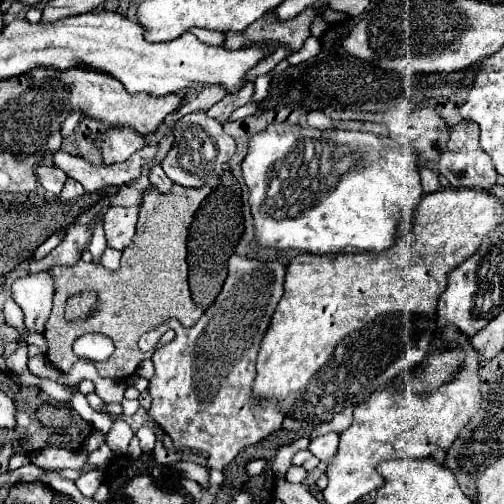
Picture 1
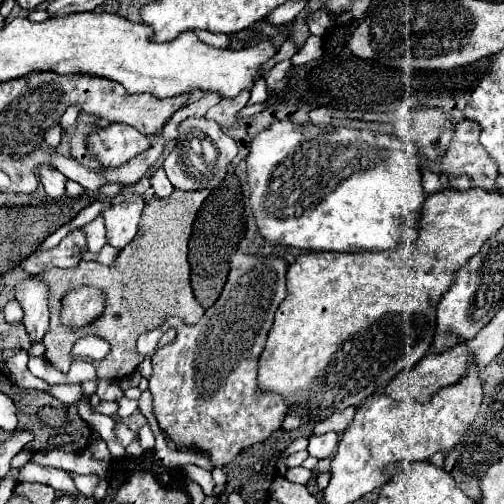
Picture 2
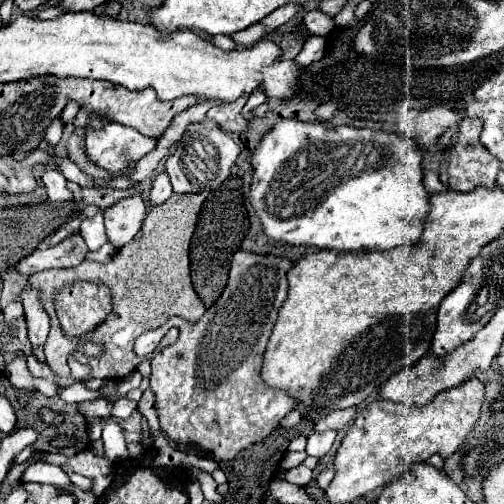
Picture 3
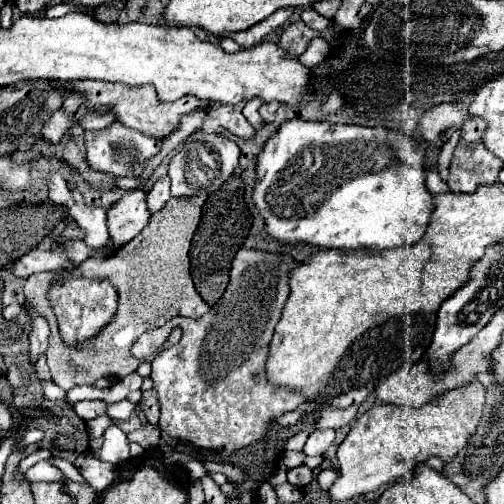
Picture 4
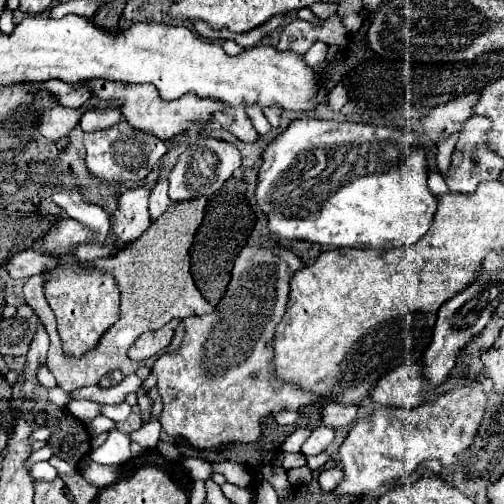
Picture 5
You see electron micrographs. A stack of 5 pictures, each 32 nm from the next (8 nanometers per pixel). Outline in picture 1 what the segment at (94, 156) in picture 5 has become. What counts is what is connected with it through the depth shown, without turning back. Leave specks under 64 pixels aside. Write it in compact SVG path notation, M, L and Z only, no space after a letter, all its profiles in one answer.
M116 128L112 132L102 132L102 154L106 164L116 164L128 160L136 150L140 150L146 142L140 134L132 130Z

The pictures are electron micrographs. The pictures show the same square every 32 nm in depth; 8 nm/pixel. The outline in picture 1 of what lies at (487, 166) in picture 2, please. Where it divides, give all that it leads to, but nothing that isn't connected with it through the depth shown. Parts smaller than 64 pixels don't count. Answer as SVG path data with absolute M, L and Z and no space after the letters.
M460 122L450 130L450 138L448 138L446 150L442 152L442 158L438 162L438 170L440 170L440 174L444 174L450 180L450 184L454 188L478 188L478 190L484 190L484 188L494 186L496 176L498 176L490 156L480 148L478 128L472 122Z

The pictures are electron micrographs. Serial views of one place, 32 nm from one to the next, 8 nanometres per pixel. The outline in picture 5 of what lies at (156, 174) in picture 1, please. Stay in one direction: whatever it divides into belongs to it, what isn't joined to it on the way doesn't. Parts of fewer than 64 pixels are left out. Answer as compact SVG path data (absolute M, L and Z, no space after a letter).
M162 178L154 184L152 192L150 192L150 216L152 220L156 216L160 216L162 212L166 212L170 204L170 198L168 198L168 178Z

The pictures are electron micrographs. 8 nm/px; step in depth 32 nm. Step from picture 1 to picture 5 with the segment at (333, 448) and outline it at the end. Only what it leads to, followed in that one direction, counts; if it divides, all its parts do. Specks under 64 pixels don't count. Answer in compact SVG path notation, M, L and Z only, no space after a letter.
M318 426L318 428L310 434L310 438L304 442L302 452L304 452L306 456L322 454L322 452L328 448L328 444L330 444L332 440L334 440L334 430L332 430L332 428Z

